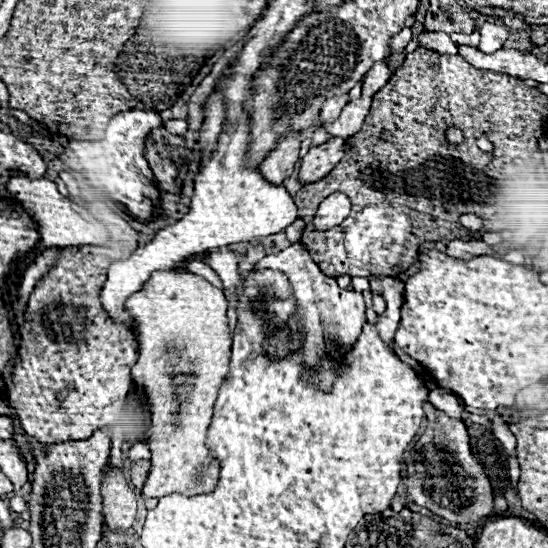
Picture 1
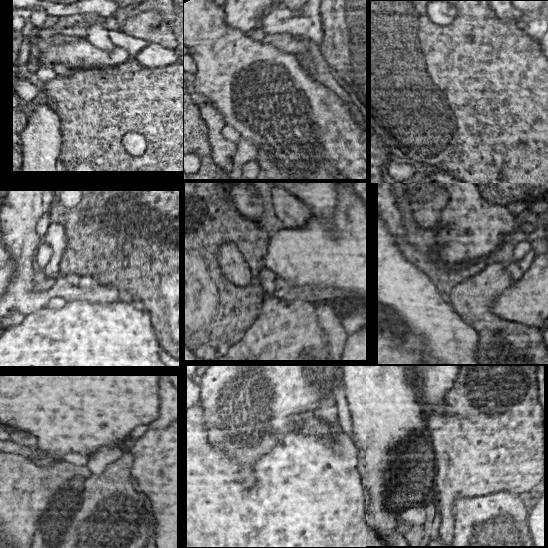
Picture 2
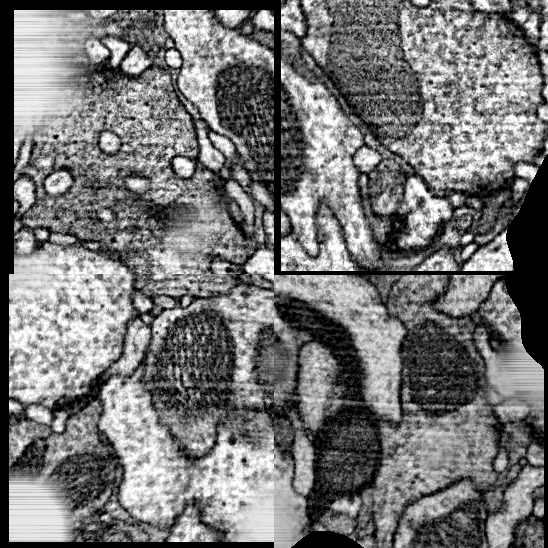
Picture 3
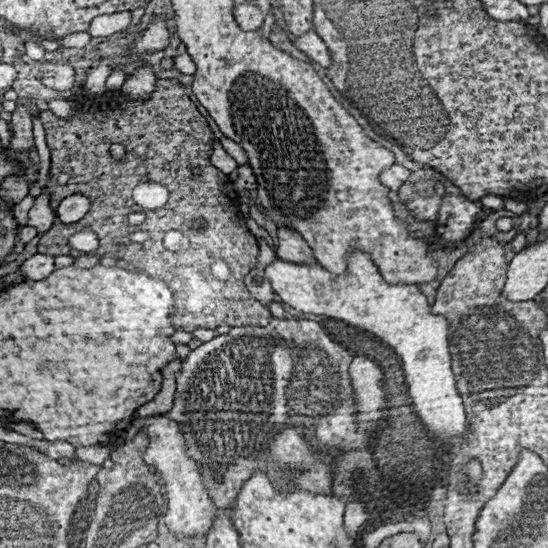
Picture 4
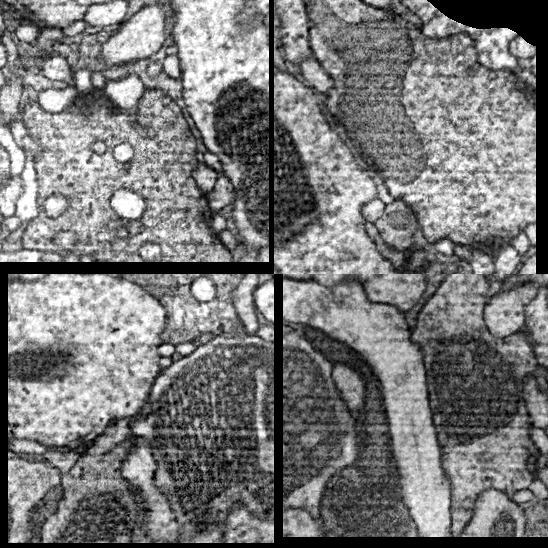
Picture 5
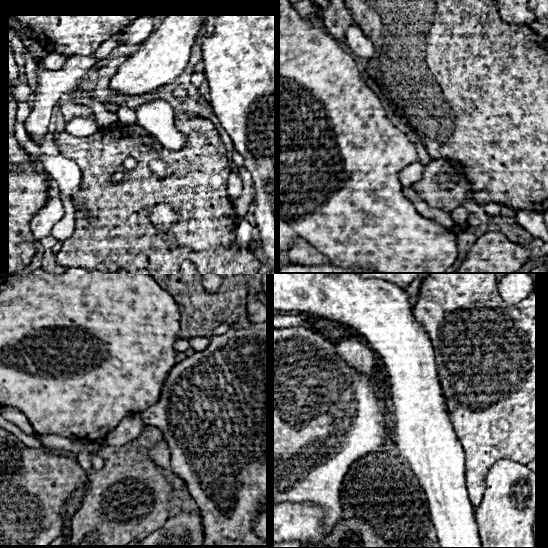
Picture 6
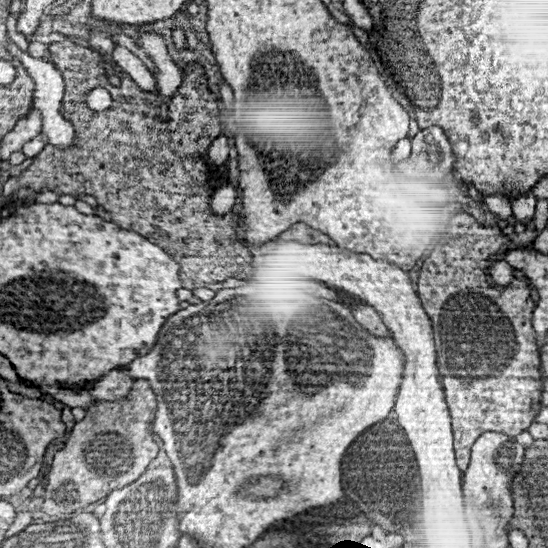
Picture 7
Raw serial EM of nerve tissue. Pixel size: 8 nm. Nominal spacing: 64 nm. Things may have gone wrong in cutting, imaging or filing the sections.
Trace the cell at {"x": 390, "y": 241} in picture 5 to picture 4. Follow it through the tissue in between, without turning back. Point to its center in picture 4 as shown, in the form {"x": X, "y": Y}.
{"x": 422, "y": 191}

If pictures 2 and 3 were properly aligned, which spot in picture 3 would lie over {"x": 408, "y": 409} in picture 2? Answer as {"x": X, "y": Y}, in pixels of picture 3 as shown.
{"x": 359, "y": 405}

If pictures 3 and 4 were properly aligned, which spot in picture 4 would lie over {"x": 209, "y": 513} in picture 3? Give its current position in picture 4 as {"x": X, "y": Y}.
{"x": 240, "y": 544}

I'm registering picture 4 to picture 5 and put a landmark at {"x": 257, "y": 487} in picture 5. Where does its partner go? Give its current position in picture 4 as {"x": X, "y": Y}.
{"x": 273, "y": 467}

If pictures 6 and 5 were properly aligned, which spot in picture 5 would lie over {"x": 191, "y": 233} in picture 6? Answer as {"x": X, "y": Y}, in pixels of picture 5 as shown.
{"x": 154, "y": 222}

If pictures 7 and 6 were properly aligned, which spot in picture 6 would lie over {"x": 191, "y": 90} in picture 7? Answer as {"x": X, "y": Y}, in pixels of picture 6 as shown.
{"x": 200, "y": 148}

